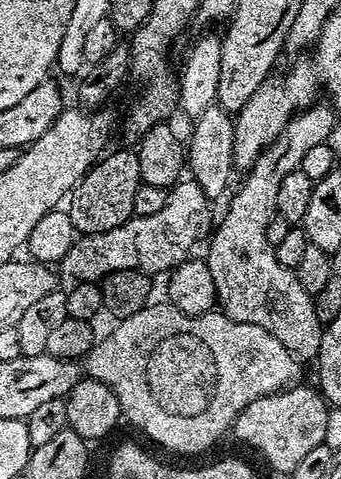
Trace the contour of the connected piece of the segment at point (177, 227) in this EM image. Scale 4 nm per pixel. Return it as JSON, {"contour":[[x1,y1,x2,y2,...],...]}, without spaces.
{"contour":[[186,177,174,184,164,209,152,213,152,217,134,215,124,225,108,229,104,233,82,235,72,249,62,258,60,267,78,281,101,281,108,273,120,269,136,269,147,273,169,272,191,258,198,238,209,232,212,200,193,178]]}

